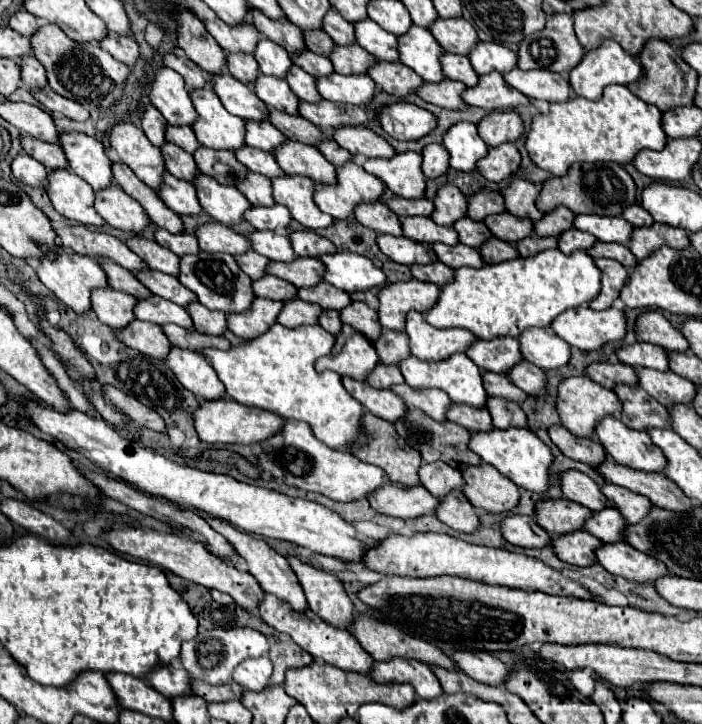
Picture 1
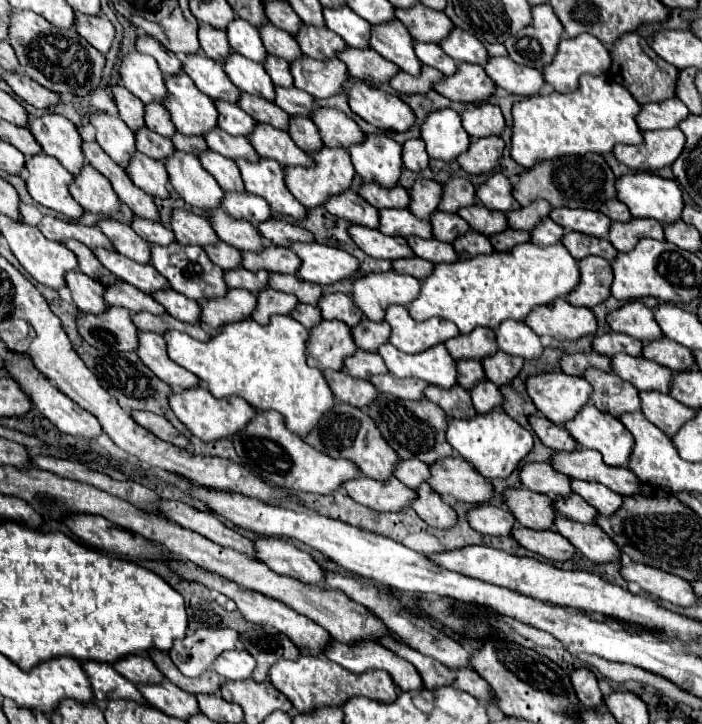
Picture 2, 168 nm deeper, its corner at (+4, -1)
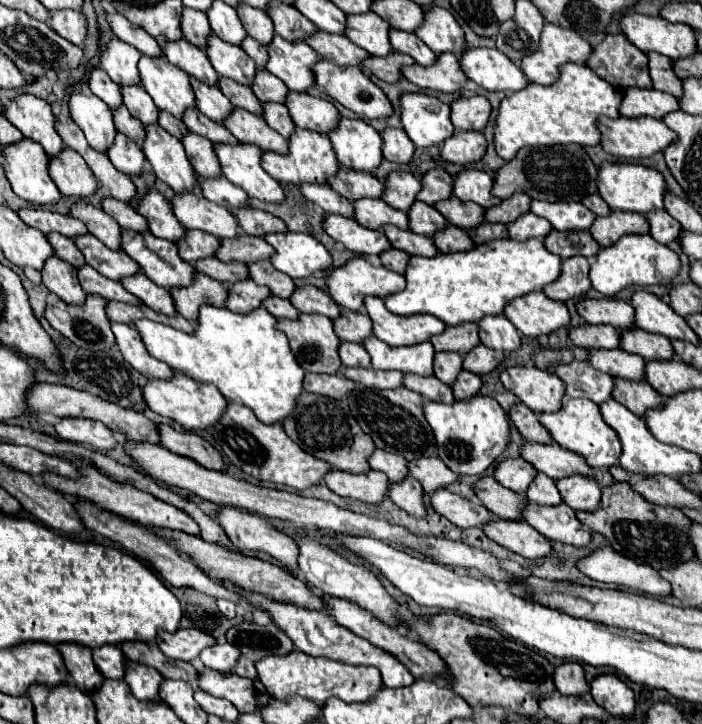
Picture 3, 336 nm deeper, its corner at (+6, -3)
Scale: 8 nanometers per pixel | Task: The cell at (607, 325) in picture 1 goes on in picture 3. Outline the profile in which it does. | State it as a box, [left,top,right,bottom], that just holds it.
[504,292,570,338]

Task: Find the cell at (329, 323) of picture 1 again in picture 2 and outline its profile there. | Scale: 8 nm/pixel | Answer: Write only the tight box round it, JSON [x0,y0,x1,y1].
[290,304,322,328]

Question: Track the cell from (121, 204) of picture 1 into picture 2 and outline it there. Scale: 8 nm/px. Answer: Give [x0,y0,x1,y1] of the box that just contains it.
[68,164,118,216]

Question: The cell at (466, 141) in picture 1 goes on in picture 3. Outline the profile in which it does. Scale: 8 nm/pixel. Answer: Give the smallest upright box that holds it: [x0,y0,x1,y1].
[402,94,456,148]

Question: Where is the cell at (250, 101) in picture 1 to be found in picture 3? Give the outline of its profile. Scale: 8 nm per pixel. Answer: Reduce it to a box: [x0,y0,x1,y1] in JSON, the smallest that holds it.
[162,38,218,86]

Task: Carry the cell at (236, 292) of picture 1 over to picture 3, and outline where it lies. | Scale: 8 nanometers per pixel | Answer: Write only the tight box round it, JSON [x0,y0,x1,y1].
[122,230,196,290]

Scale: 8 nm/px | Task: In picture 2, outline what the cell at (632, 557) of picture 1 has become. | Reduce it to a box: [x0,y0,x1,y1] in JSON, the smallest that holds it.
[554,514,620,562]

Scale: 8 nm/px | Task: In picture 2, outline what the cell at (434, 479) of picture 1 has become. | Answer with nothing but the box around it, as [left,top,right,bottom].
[394,458,430,488]

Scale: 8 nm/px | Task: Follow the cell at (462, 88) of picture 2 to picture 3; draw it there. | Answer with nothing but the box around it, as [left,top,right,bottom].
[402,54,468,94]

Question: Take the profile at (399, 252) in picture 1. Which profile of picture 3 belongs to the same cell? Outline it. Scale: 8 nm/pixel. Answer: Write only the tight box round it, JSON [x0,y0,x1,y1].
[324,214,392,254]

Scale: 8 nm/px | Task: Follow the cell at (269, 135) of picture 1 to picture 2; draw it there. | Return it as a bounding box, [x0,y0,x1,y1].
[214,100,256,136]

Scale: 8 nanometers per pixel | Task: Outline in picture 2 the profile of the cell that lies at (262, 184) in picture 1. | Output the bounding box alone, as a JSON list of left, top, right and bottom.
[198,150,244,192]

